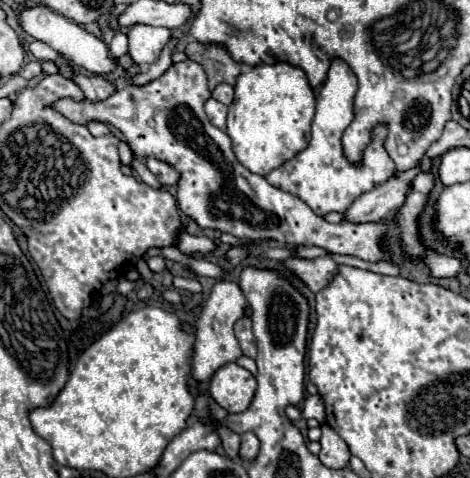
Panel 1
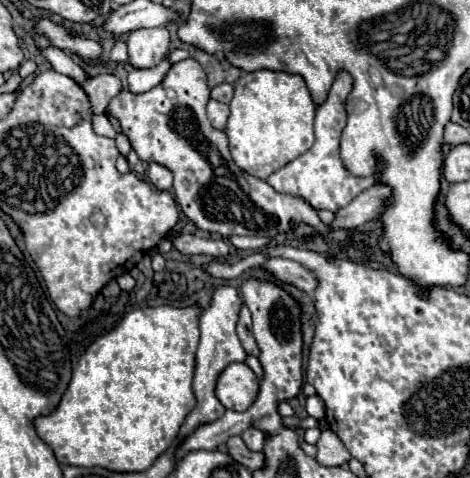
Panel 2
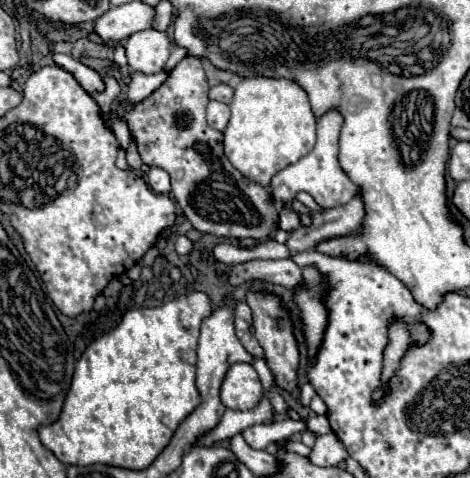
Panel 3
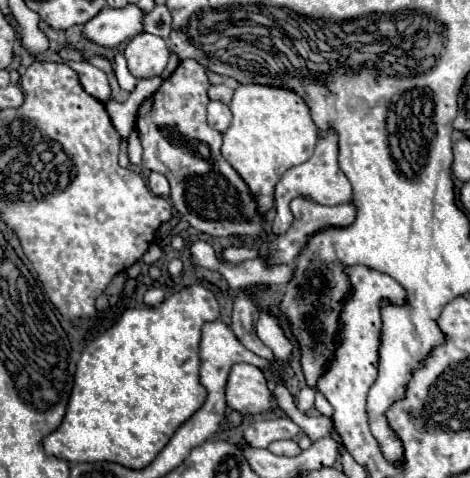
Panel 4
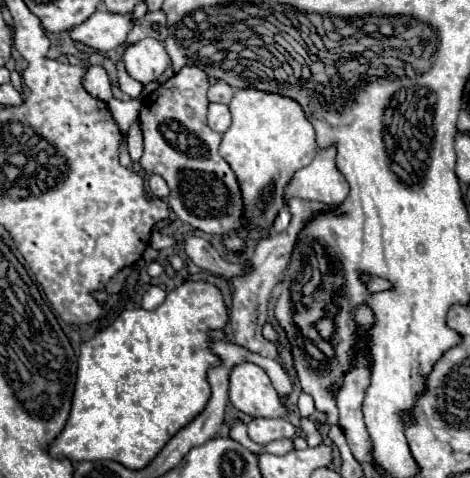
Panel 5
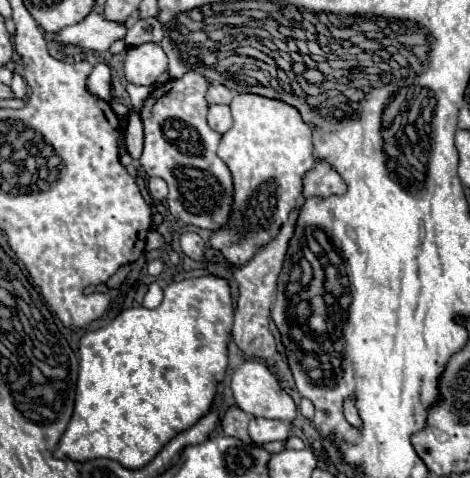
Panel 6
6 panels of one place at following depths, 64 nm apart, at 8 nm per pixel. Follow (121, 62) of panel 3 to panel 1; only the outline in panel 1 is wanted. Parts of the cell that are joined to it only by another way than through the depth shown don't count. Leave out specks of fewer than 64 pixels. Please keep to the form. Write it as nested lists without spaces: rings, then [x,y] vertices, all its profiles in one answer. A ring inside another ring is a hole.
[[[116,32],[114,34],[114,40],[110,42],[110,52],[116,58],[120,58],[120,56],[124,56],[128,52],[128,40],[126,40],[124,32]]]

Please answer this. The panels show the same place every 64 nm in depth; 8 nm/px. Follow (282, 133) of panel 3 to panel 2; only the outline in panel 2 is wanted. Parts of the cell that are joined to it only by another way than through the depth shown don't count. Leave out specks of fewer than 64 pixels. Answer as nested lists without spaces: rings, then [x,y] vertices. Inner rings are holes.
[[[256,70],[246,72],[236,82],[236,92],[230,102],[230,118],[226,136],[234,162],[248,174],[266,180],[272,172],[286,166],[296,156],[304,154],[314,142],[314,110],[316,104],[300,74]]]

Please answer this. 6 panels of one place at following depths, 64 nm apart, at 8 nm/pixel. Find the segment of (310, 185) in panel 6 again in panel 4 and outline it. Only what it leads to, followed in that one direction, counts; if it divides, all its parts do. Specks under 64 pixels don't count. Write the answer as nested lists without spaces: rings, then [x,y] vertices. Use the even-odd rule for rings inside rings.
[[[328,130],[326,134],[318,136],[318,144],[316,150],[312,154],[310,160],[306,160],[304,164],[298,164],[290,170],[284,172],[284,176],[278,180],[276,184],[276,192],[274,192],[274,200],[276,200],[276,218],[272,228],[290,228],[290,200],[296,196],[310,196],[314,202],[324,204],[324,206],[332,206],[332,204],[346,204],[352,200],[352,186],[348,182],[348,178],[344,176],[344,172],[338,166],[338,136],[334,130]]]

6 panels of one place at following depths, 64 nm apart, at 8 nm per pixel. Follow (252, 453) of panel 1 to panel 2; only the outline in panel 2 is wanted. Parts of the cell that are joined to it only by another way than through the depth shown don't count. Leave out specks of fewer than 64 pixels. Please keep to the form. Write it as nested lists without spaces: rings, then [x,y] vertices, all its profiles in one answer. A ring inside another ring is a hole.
[[[248,428],[248,430],[242,434],[244,444],[246,444],[252,452],[260,452],[260,450],[262,450],[264,438],[266,438],[266,434],[260,432],[260,430],[256,430],[256,428]]]

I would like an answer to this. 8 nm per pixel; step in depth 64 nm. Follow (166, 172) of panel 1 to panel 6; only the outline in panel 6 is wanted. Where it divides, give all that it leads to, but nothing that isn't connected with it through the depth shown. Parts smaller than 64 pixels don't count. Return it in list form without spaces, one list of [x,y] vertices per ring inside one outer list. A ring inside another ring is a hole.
[[[150,178],[148,180],[148,190],[150,190],[150,194],[156,202],[164,202],[166,196],[168,196],[168,186],[162,178]]]

